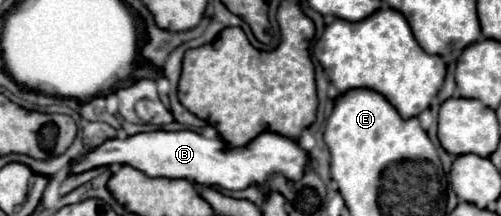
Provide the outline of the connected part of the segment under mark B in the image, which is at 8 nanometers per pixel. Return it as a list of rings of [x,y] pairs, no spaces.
[[[157,130],[157,132],[135,134],[125,140],[117,140],[117,138],[107,140],[99,148],[87,152],[79,162],[75,162],[71,172],[77,174],[97,166],[127,164],[153,178],[161,178],[161,176],[187,178],[203,186],[219,186],[225,190],[245,190],[251,184],[265,184],[275,174],[283,174],[287,180],[297,182],[305,174],[307,160],[309,160],[307,150],[303,150],[297,142],[273,132],[265,132],[257,136],[243,148],[227,148],[221,138],[207,140],[191,130],[181,130],[181,132]]]

